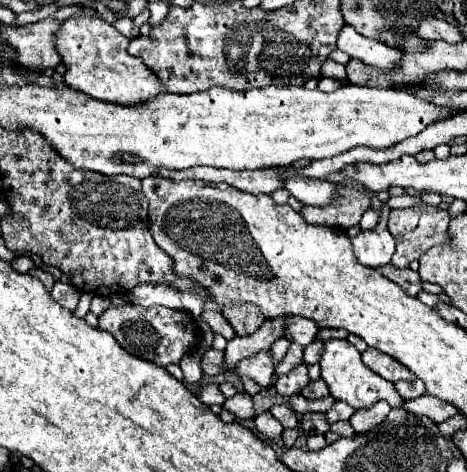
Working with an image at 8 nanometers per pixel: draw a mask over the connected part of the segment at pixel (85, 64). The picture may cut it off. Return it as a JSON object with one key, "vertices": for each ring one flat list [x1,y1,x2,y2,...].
{"vertices":[[78,16,66,20,56,34,56,48,68,68,64,82,70,88,86,92,92,98,124,106,136,106,166,92,166,88,158,82,158,78,142,62,142,58,128,54,128,44,130,40,126,36,122,36,114,26,100,18]]}

